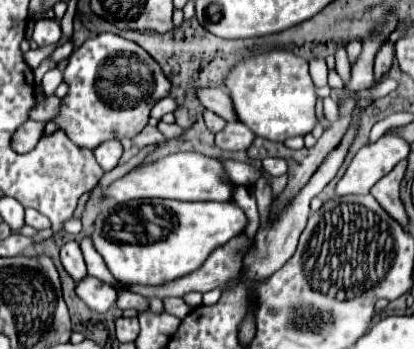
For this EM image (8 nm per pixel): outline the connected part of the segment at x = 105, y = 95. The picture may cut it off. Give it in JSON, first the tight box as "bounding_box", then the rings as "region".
{"bounding_box":[53,33,171,149],"region":[[[99,33],[75,49],[63,71],[69,91],[61,99],[61,109],[53,119],[65,135],[79,147],[95,149],[109,139],[133,139],[149,123],[153,105],[169,95],[171,81],[163,69],[137,45],[117,33]]]}

